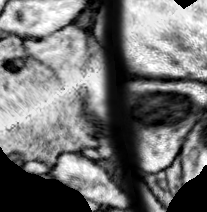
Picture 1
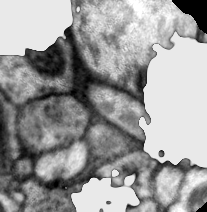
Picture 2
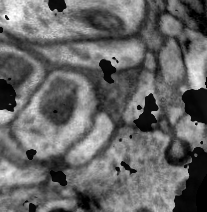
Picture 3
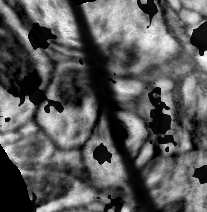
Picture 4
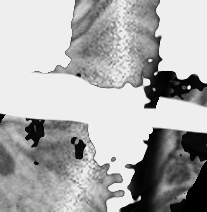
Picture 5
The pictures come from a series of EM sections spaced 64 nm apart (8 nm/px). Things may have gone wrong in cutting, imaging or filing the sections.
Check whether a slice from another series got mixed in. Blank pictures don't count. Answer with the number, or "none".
none

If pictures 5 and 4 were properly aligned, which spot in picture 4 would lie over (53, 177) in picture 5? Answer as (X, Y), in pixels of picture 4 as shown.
(195, 156)

